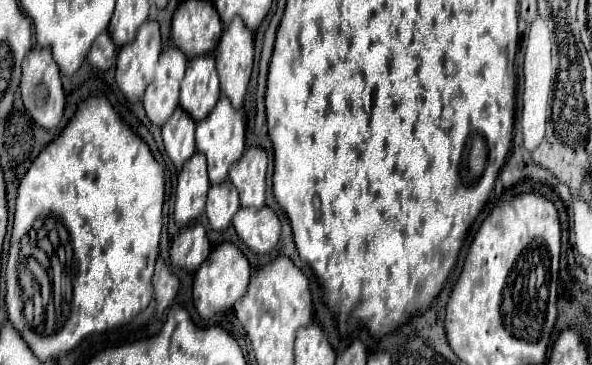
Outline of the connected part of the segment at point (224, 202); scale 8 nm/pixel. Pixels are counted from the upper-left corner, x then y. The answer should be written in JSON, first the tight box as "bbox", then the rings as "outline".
{"bbox":[205,181,241,231],"outline":[[[225,181],[221,185],[211,185],[205,213],[215,231],[225,231],[231,225],[233,215],[239,211],[239,207],[241,207],[239,195],[231,185],[231,181]]]}

